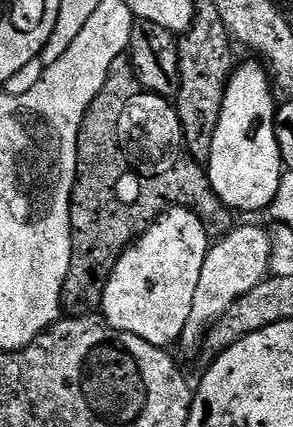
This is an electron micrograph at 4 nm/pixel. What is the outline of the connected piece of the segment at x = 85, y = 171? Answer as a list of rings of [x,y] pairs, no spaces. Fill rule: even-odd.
[[[120,56],[112,63],[108,71],[108,79],[98,93],[94,102],[90,104],[82,120],[82,130],[78,132],[78,177],[74,181],[74,190],[70,196],[70,238],[72,239],[72,259],[68,267],[68,275],[64,279],[62,288],[62,309],[72,317],[88,317],[97,314],[102,308],[104,291],[108,287],[108,279],[116,267],[116,263],[122,258],[122,252],[142,234],[150,230],[151,225],[171,207],[181,207],[183,209],[193,209],[195,213],[203,218],[214,217],[220,210],[220,202],[214,190],[210,188],[210,174],[194,156],[186,149],[186,140],[182,134],[182,124],[178,118],[178,110],[167,98],[161,97],[159,93],[152,93],[145,89],[140,83],[140,79],[134,73],[134,66],[130,64],[125,56]]]

